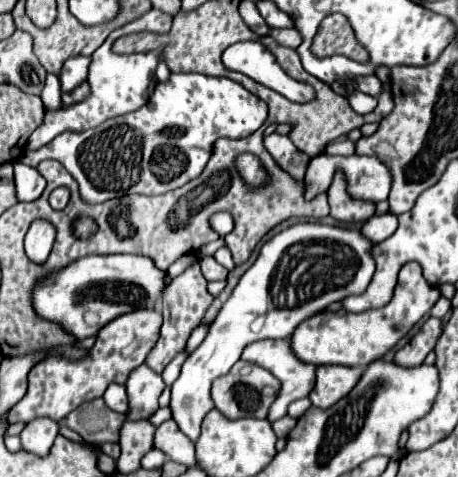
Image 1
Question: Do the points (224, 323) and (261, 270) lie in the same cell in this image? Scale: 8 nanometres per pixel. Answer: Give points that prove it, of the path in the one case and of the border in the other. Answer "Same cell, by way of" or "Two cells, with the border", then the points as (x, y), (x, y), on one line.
Same cell, by way of (250, 298)

